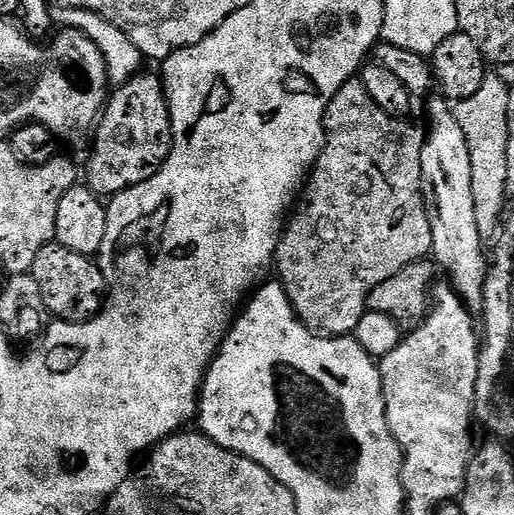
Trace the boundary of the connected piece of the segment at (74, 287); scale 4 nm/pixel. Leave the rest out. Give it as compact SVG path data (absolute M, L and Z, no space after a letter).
M55 241L44 245L44 249L36 253L29 274L36 277L36 285L40 285L40 297L44 297L44 305L55 320L87 323L102 311L102 304L106 301L106 282L91 256L72 253L72 249L64 249L64 245Z

